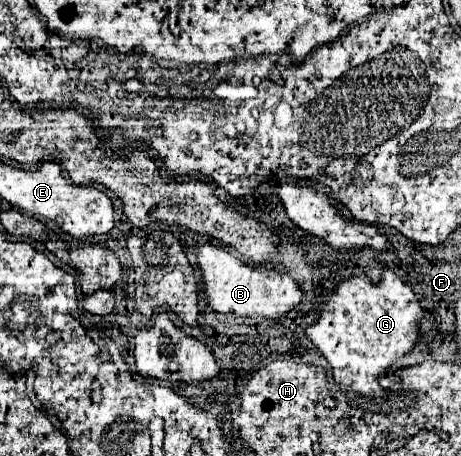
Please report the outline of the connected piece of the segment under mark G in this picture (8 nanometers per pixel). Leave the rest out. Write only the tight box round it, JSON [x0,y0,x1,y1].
[307,269,423,403]

